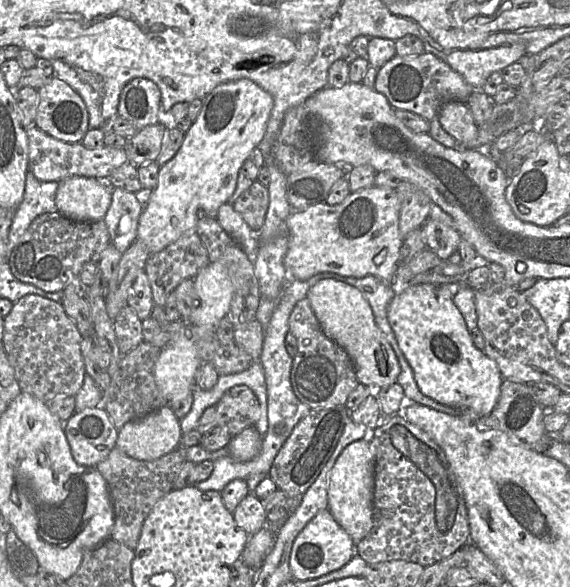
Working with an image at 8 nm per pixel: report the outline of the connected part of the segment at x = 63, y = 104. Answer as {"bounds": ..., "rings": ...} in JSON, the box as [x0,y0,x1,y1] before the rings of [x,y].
{"bounds":[35,75,88,143],"rings":[[[53,75],[38,89],[39,102],[35,117],[36,126],[46,134],[68,143],[79,143],[86,135],[88,111],[80,95],[64,80]]]}

